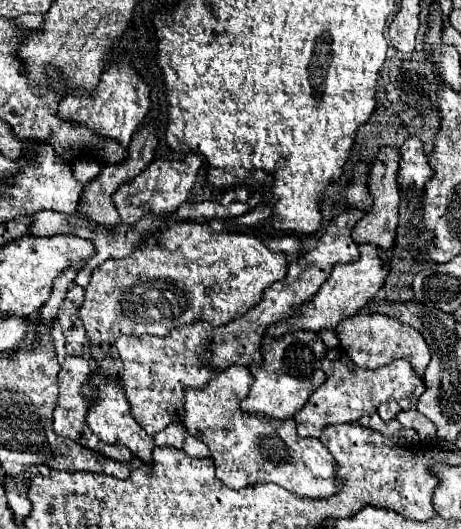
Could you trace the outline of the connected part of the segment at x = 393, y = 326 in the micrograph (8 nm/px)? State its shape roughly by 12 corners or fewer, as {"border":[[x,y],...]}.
{"border":[[365,313],[337,325],[357,367],[407,359],[421,379],[431,353],[413,327]]}

